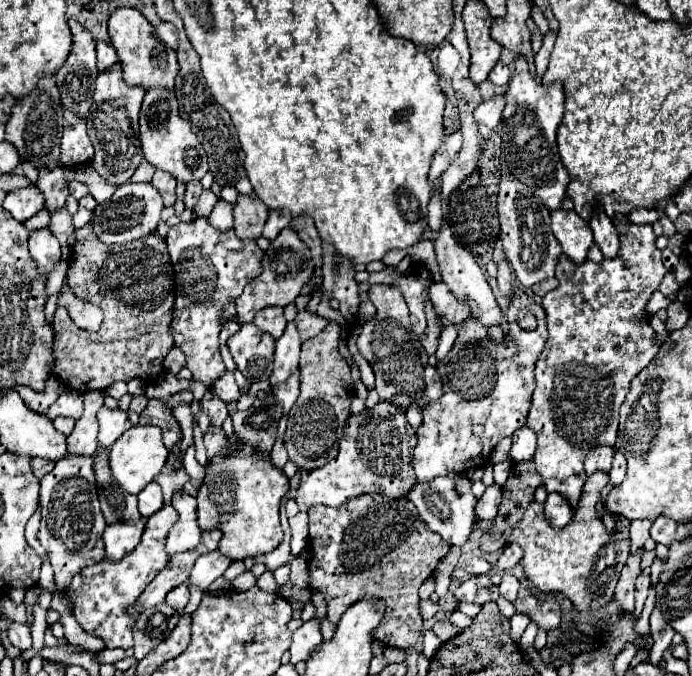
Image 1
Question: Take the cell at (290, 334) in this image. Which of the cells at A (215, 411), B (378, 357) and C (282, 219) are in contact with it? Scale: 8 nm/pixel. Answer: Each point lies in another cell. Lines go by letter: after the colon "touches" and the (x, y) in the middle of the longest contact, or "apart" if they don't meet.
A: apart
B: apart
C: apart

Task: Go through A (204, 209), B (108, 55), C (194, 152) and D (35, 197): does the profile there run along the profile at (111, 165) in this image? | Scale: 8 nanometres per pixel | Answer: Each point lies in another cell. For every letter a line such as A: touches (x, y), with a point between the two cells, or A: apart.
A: apart
B: touches (108, 68)
C: touches (139, 126)
D: apart

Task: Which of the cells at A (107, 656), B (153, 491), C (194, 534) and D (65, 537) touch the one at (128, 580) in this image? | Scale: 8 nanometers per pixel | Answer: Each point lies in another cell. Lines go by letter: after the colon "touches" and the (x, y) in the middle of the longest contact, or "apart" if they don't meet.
A: touches (115, 648)
B: touches (155, 512)
C: touches (170, 529)
D: touches (80, 571)

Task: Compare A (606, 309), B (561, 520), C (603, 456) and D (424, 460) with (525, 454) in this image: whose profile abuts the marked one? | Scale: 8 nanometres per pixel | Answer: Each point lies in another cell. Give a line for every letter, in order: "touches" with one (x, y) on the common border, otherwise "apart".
A: touches (536, 438)
B: apart
C: apart
D: touches (517, 428)

